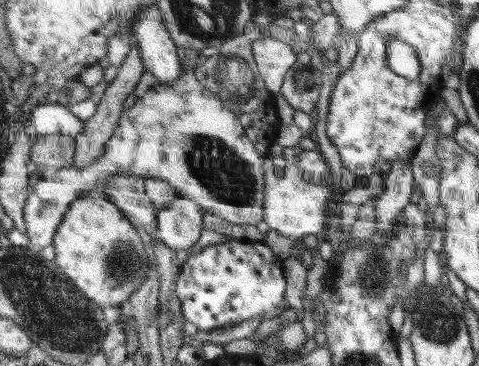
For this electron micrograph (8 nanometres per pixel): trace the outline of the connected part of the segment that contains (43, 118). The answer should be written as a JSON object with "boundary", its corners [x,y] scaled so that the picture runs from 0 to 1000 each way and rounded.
{"boundary":[[[88,284],[67,303],[61,331],[67,366],[104,369],[115,363],[159,374],[173,363],[173,331],[140,292],[123,284]]]}

